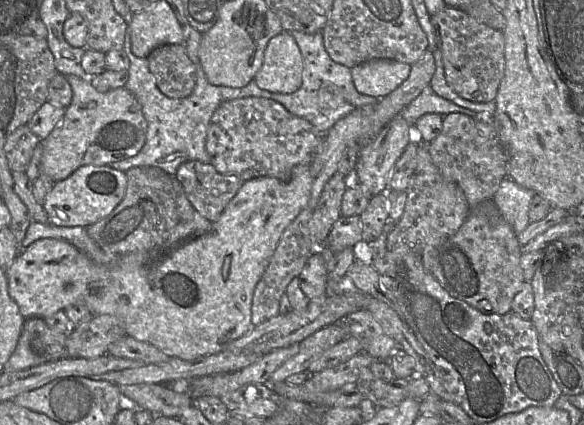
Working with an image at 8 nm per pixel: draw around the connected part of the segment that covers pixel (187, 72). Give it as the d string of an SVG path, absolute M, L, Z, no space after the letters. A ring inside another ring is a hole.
M181 44L161 45L147 57L160 92L170 99L190 96L196 85L196 65Z

